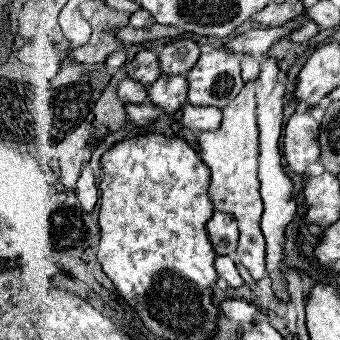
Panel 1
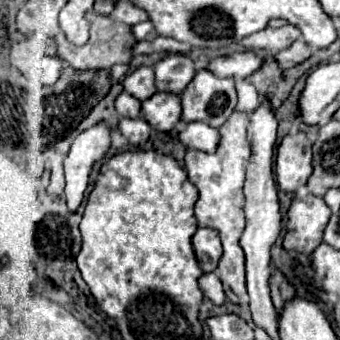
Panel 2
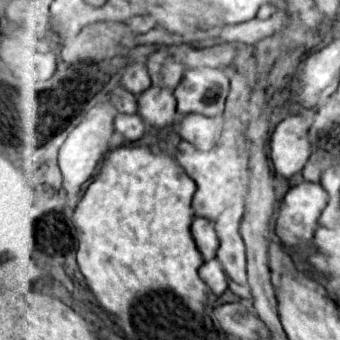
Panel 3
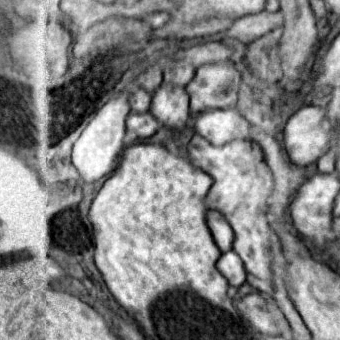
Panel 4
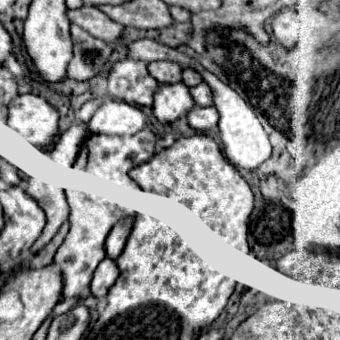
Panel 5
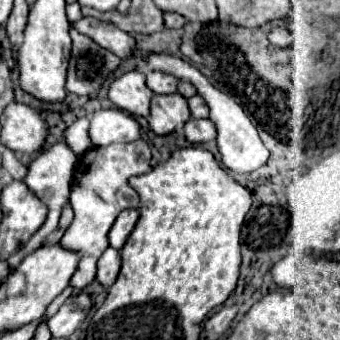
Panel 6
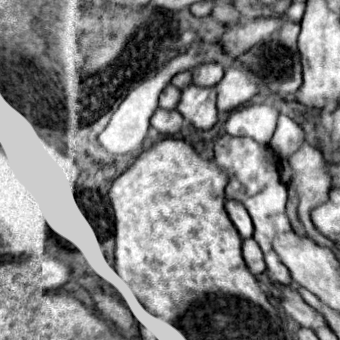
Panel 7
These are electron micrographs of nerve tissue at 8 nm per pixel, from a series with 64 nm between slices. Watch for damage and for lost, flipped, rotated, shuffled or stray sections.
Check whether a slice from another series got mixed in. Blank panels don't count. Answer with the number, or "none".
none

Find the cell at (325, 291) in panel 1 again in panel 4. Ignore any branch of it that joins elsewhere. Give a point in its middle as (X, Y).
(335, 328)

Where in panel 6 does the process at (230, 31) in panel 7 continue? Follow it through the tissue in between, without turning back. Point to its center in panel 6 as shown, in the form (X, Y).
(107, 36)

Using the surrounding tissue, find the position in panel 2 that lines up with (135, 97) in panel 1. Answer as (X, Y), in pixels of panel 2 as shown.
(129, 108)

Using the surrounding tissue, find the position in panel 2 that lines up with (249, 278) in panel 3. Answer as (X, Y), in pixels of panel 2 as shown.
(249, 290)

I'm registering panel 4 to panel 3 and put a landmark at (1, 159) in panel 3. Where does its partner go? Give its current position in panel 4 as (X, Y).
(15, 158)

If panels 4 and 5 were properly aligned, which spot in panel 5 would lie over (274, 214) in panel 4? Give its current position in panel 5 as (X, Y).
(62, 223)

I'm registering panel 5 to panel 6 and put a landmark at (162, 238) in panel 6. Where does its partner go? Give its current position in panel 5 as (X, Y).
(158, 248)

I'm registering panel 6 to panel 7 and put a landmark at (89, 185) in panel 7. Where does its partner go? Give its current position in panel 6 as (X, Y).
(273, 200)

